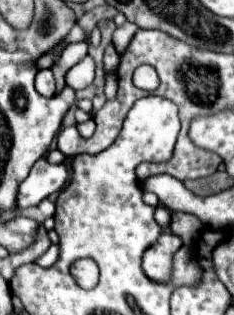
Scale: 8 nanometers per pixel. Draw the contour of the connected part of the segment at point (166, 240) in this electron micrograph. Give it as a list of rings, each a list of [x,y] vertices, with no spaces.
[[[162,229],[164,233],[158,237],[158,241],[146,249],[142,257],[142,269],[146,277],[154,283],[168,283],[172,277],[172,257],[182,247],[182,241]]]

